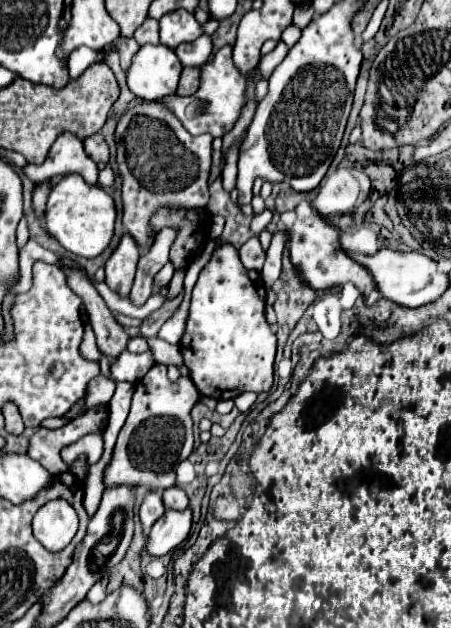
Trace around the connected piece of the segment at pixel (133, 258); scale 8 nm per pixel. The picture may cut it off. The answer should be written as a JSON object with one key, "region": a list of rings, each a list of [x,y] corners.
{"region":[[[124,233],[120,245],[106,261],[106,285],[120,297],[128,297],[130,293],[138,259],[140,259],[140,247],[128,233]]]}

